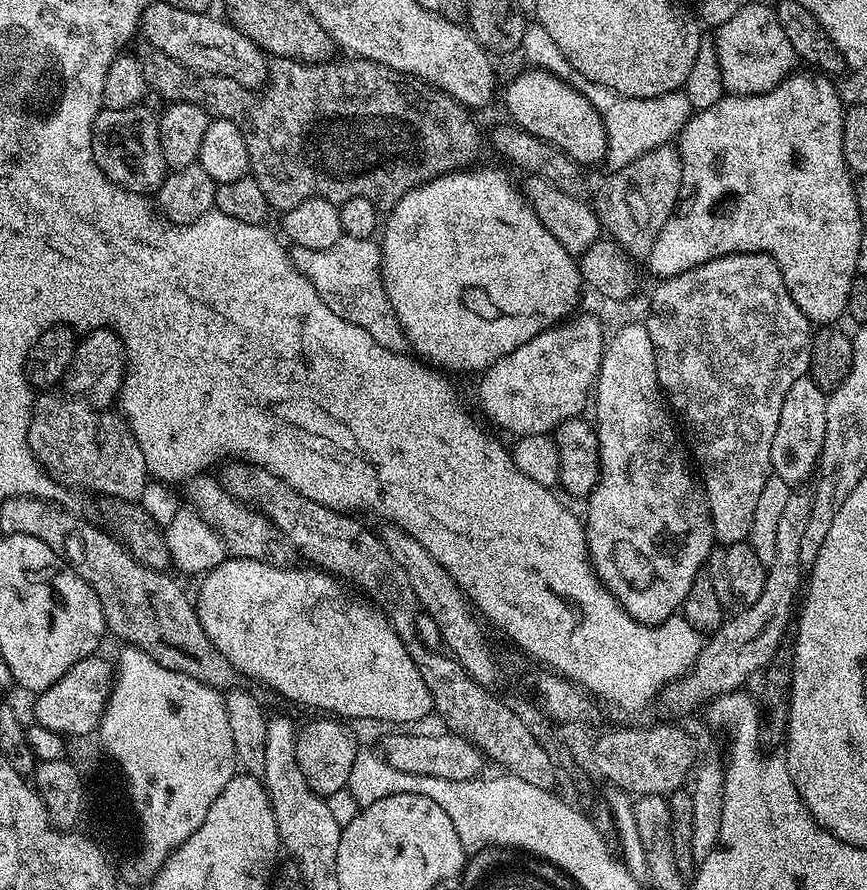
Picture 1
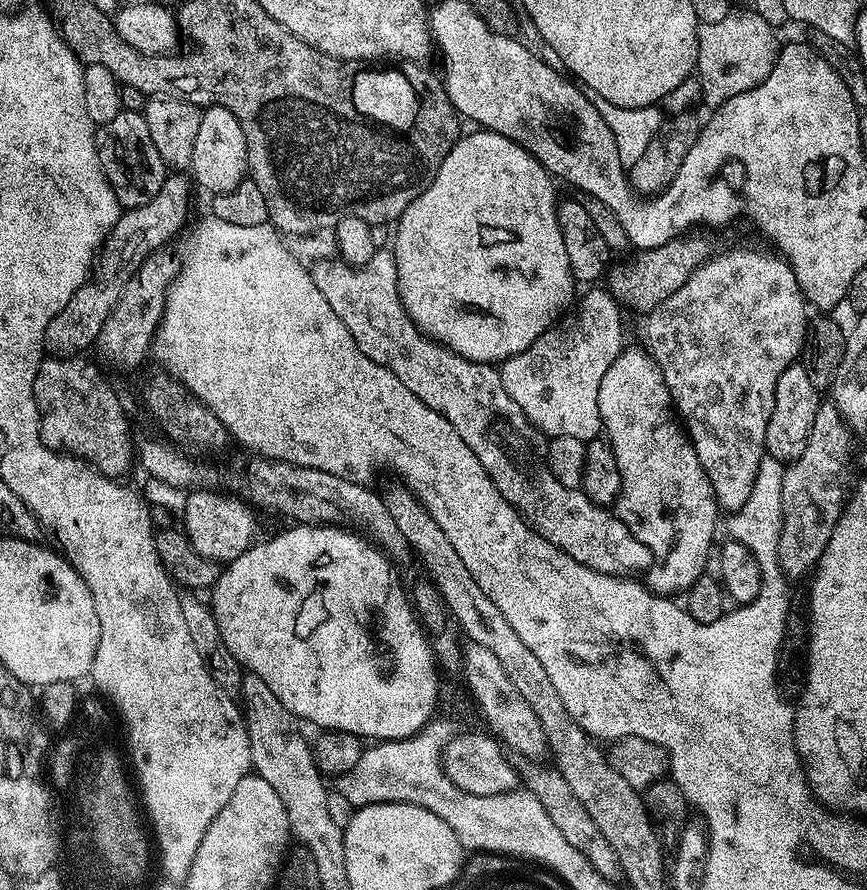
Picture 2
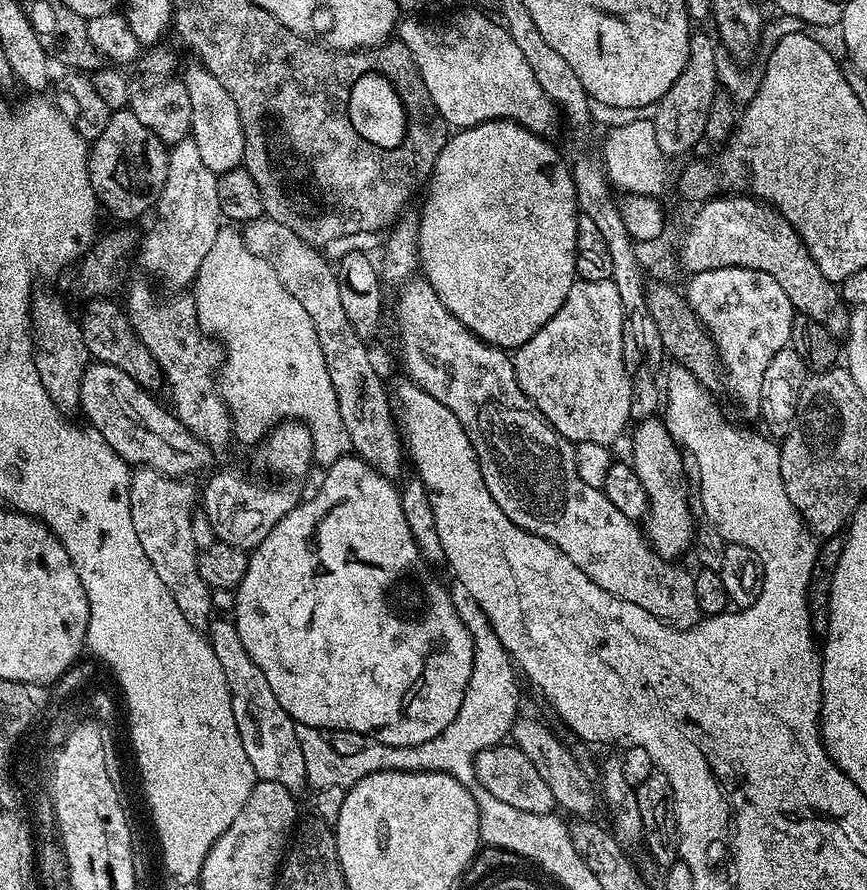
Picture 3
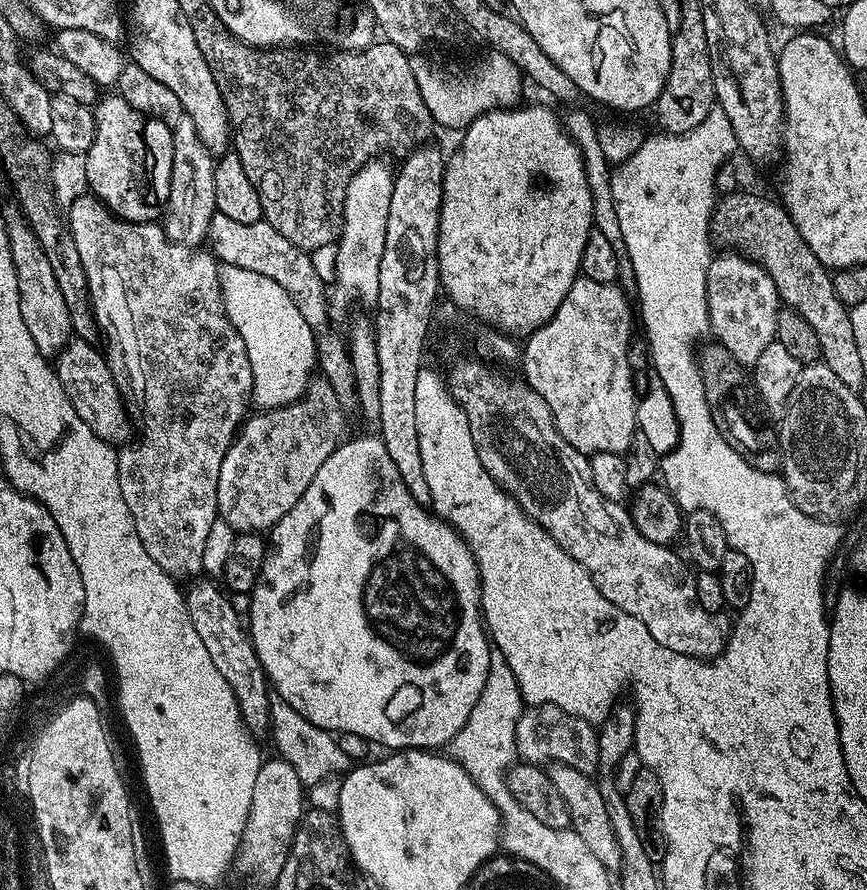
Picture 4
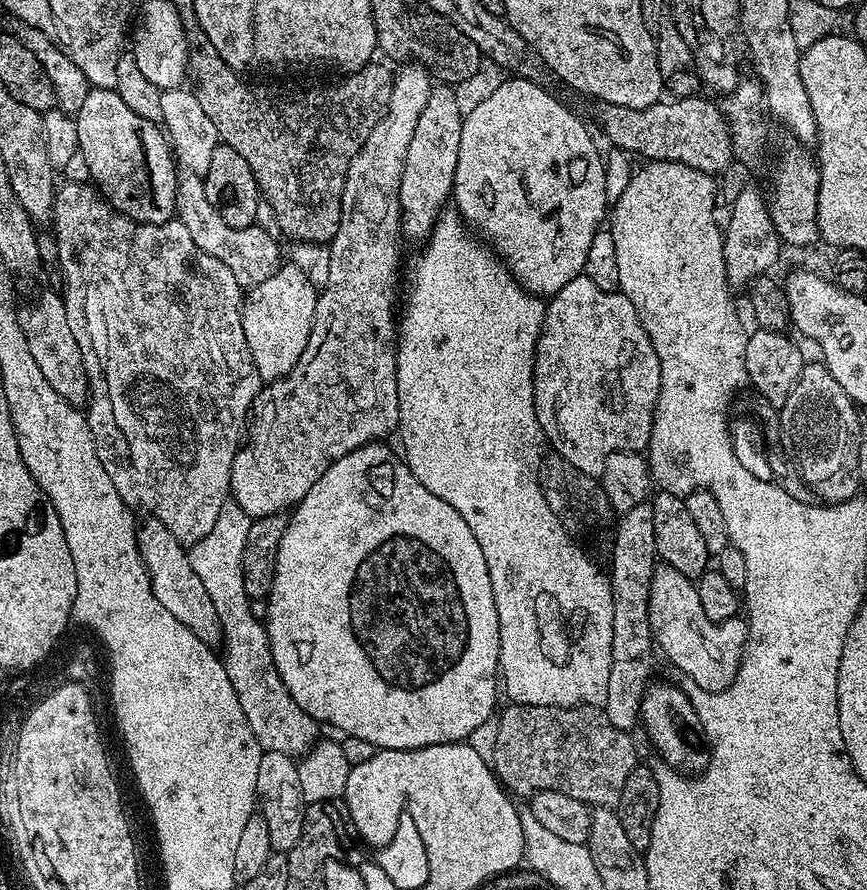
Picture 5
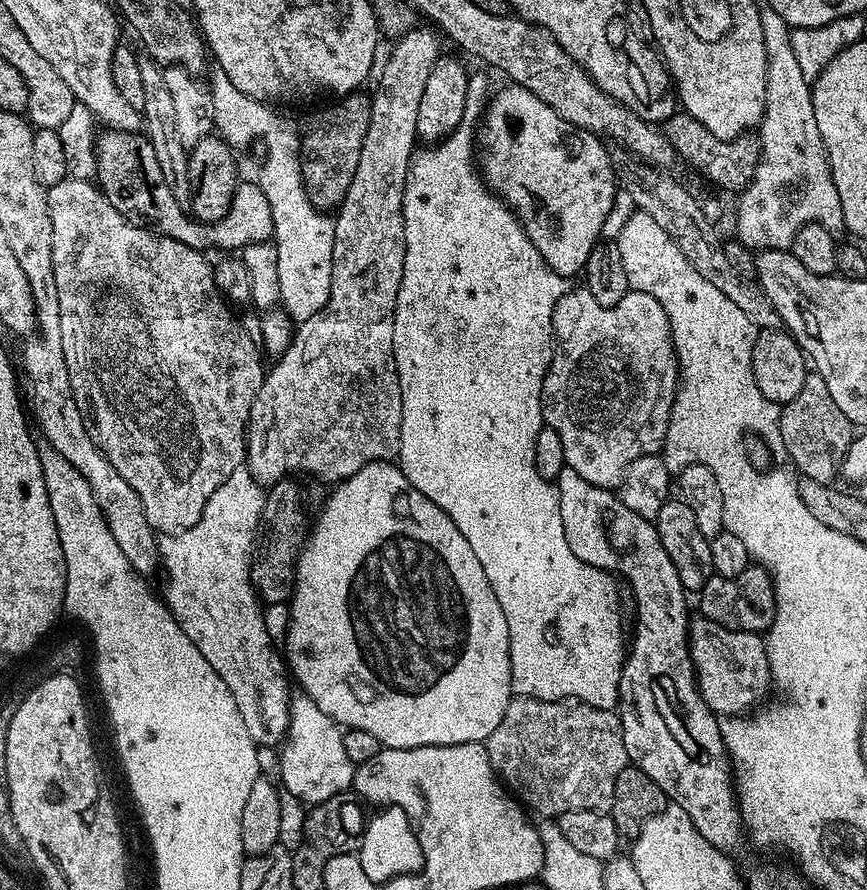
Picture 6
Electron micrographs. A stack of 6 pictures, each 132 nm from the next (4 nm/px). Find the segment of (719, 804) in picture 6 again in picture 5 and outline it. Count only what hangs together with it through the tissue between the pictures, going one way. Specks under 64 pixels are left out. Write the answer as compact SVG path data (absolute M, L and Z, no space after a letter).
M657 682L649 683L648 692L644 695L642 702L642 710L640 718L642 728L648 731L648 736L652 739L652 744L656 747L656 752L660 755L659 759L665 764L669 764L671 768L685 774L699 774L708 767L708 750L704 738L704 731L700 725L700 719L696 713L696 707L688 701L688 693L683 687L672 684L656 684Z

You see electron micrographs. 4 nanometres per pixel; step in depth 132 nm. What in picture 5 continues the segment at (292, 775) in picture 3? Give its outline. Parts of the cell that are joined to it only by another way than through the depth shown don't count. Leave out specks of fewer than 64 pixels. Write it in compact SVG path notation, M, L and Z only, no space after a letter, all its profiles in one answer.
M151 518L145 521L145 524L143 521L137 527L136 541L140 547L142 562L148 571L154 598L158 598L158 602L162 602L162 606L166 606L166 610L170 610L170 614L174 614L174 618L178 618L178 622L187 626L204 644L219 645L222 633L218 614L214 610L214 602L210 602L210 594L206 594L202 578L194 574L194 566L190 566L185 545L181 544L178 538L174 538L174 534L170 534L170 530L162 526L162 522Z

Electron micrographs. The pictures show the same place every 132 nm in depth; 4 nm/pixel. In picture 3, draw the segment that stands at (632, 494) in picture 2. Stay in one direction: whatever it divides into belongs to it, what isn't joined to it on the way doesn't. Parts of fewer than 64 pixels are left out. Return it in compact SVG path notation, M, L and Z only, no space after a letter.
M644 418L639 421L632 432L632 457L630 463L638 474L638 482L642 482L642 490L646 492L648 499L648 511L642 528L646 533L646 539L652 545L652 549L665 558L680 558L684 551L689 551L694 540L694 527L692 528L692 512L688 509L688 480L684 477L684 460L681 449L672 441L668 428L663 419Z

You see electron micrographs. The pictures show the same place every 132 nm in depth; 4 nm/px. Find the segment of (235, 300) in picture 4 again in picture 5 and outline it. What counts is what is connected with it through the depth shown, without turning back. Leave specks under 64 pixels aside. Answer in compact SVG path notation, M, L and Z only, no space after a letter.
M291 262L285 263L270 278L247 289L242 300L244 333L261 381L282 378L296 365L298 358L302 358L314 322L317 295L317 289Z

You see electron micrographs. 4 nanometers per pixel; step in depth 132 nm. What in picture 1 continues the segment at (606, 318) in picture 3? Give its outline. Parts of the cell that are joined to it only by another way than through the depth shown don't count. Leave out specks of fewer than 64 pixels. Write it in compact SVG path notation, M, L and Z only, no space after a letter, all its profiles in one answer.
M573 315L555 328L547 328L542 334L530 338L518 350L498 358L489 368L484 369L480 380L480 406L485 414L500 428L513 432L513 437L552 434L567 420L583 417L584 407L589 407L590 397L596 387L596 375L600 373L600 363L604 357L606 331L596 316Z

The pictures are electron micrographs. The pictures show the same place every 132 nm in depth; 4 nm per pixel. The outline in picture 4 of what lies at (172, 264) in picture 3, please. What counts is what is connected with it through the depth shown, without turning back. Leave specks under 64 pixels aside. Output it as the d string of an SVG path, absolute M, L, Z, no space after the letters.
M189 118L179 120L172 128L172 177L170 198L162 217L164 233L174 242L189 246L200 246L208 239L212 215L217 212L214 198L213 153L208 151Z

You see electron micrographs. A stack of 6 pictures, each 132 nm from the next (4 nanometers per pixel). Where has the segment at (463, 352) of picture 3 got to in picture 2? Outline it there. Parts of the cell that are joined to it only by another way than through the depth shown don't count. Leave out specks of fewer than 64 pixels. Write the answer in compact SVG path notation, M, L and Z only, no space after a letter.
M378 250L374 258L370 258L370 262L359 266L350 265L339 258L320 260L316 265L311 265L310 271L318 290L322 290L322 298L326 298L326 302L330 302L330 310L334 310L334 314L338 314L342 322L346 322L346 330L350 330L354 342L358 342L362 354L366 354L366 358L370 358L380 368L390 370L390 374L394 374L398 382L402 382L402 386L410 390L410 394L418 394L418 398L422 398L426 406L444 415L454 426L454 430L458 430L462 442L466 442L466 446L474 450L478 462L482 462L486 474L490 474L502 498L506 498L506 502L516 507L517 514L539 536L574 558L574 562L607 576L628 578L633 574L643 573L652 565L650 550L634 538L632 531L620 521L615 511L595 504L580 488L567 488L562 486L562 482L558 482L548 464L549 437L534 427L526 414L518 410L518 402L514 402L514 398L506 394L499 367L470 362L438 341L428 339L421 332L404 308L403 298L400 296L395 251Z

